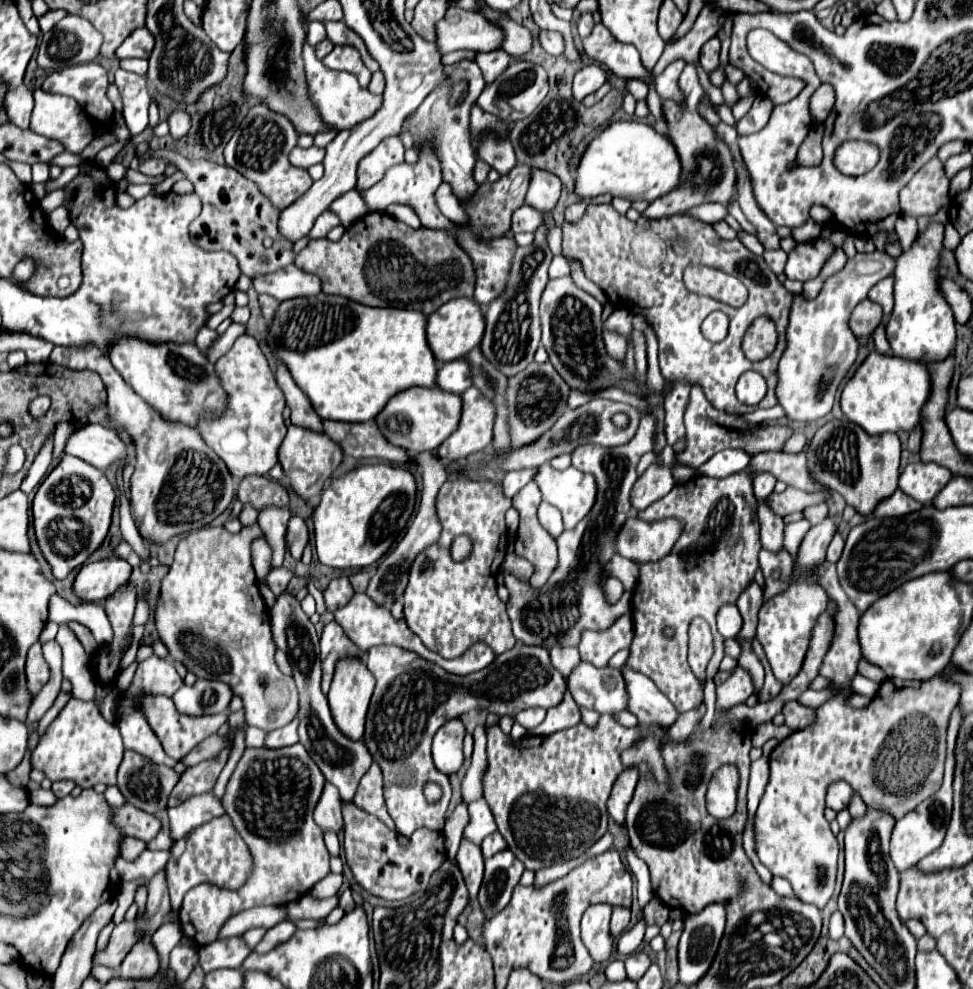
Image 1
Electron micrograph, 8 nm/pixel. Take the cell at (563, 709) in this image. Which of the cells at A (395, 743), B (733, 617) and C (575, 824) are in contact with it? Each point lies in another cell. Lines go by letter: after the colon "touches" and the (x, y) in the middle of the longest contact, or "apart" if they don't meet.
A: touches (557, 702)
B: apart
C: touches (555, 732)

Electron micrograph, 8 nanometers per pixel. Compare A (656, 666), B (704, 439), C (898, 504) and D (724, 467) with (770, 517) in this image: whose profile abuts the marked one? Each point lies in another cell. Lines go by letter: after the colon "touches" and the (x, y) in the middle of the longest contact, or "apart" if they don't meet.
A: touches (758, 523)
B: apart
C: apart
D: apart

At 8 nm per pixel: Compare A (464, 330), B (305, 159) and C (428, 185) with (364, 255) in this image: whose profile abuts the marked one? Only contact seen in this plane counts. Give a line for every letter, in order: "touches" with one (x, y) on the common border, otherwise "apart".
A: touches (448, 301)
B: apart
C: touches (436, 228)

